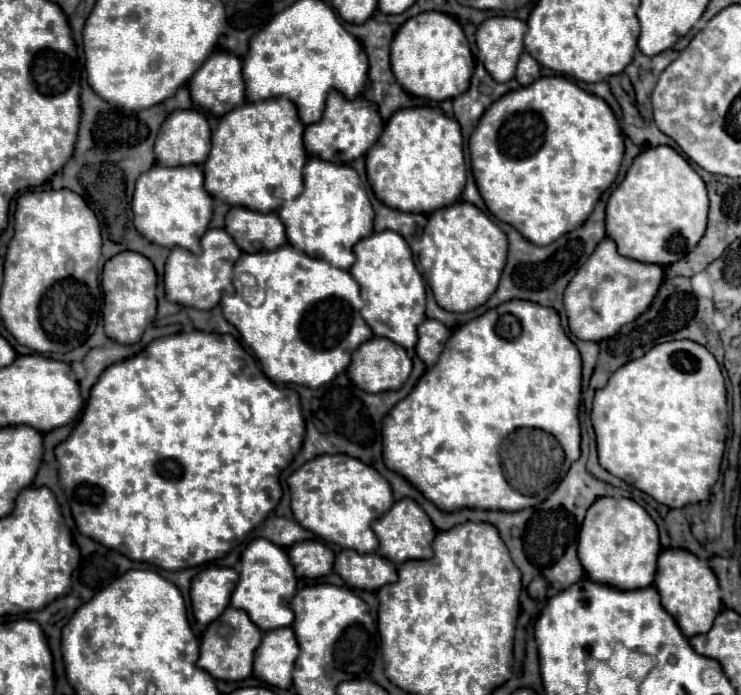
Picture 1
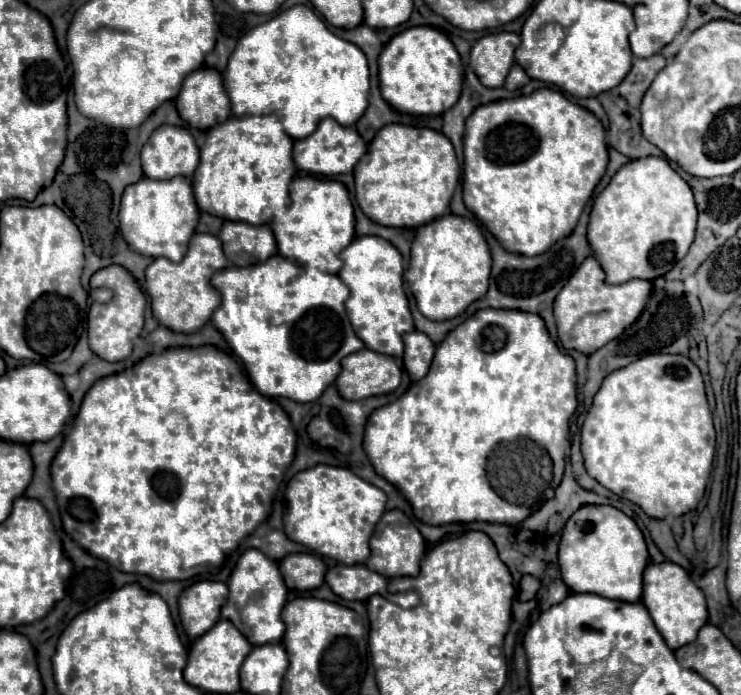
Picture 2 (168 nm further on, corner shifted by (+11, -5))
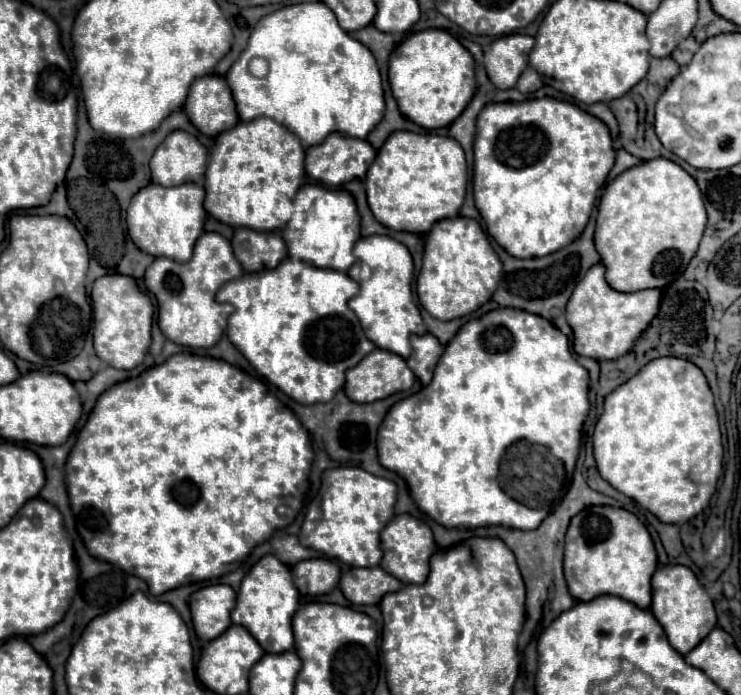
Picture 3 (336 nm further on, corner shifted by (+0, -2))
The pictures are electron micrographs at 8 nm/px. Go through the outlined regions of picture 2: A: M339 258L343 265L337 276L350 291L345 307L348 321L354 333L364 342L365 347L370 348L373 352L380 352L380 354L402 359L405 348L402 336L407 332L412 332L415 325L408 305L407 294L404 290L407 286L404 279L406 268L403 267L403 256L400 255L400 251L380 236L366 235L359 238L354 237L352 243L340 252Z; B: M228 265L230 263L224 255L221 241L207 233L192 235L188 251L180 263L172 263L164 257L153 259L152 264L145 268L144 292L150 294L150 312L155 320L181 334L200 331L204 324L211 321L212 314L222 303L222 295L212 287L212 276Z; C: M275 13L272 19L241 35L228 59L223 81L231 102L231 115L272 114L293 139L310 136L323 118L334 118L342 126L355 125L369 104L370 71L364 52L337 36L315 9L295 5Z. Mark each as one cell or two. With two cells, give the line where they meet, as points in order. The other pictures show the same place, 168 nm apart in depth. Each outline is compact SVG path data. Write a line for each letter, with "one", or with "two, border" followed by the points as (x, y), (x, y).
A: one
B: one
C: one

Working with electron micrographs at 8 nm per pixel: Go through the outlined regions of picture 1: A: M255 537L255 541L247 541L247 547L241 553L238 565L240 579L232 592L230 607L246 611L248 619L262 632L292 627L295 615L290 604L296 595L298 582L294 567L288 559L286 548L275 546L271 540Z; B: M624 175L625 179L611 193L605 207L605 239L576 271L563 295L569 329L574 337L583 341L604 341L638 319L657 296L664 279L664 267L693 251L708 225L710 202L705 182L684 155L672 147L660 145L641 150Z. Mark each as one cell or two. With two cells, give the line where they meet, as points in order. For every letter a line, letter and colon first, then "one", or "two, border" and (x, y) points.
A: one
B: two, border (605, 236), (608, 236), (614, 242), (620, 254), (640, 262), (658, 264), (663, 268)

